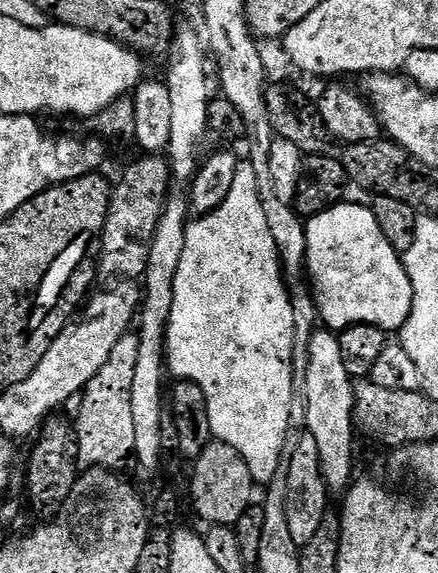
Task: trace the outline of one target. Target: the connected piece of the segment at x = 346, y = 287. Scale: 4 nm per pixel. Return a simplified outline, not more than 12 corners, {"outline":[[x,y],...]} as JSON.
{"outline":[[372,207],[308,217],[307,276],[326,329],[386,334],[413,313],[405,261]]}

